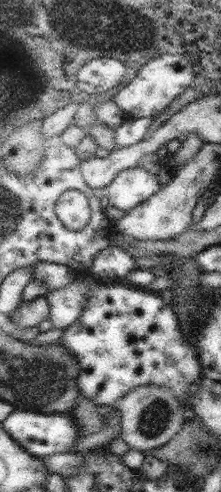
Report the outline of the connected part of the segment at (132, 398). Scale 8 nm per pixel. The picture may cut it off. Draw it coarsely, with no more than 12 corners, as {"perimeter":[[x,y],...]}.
{"perimeter":[[168,387],[134,388],[115,405],[121,438],[142,452],[176,438],[185,410]]}

